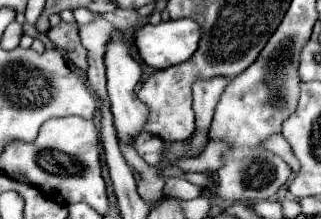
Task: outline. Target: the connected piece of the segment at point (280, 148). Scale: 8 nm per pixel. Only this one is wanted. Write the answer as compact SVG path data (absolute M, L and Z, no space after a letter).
M272 135L272 139L266 141L266 149L272 151L272 153L276 153L276 155L280 155L280 157L290 165L290 169L292 169L294 173L298 171L298 161L296 161L296 157L294 157L294 153L292 153L288 141L286 141L282 135Z

